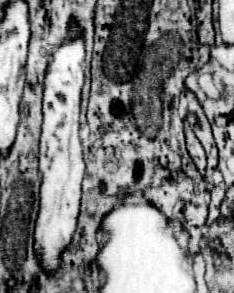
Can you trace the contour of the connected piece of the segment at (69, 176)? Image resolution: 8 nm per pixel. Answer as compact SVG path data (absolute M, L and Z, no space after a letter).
M72 21L68 27L66 41L54 49L44 77L44 97L42 97L42 135L40 135L40 213L36 219L34 247L36 255L42 259L44 269L52 271L60 265L60 251L68 247L76 229L76 217L80 207L80 185L84 177L84 159L80 143L80 95L84 87L84 29Z

